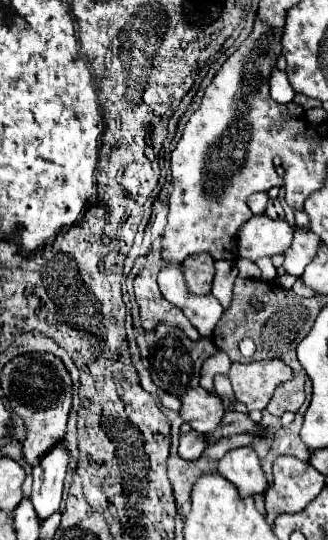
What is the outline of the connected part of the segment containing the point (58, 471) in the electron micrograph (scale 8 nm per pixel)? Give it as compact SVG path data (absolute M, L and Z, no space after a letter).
M61 441L55 445L39 465L33 467L33 491L31 501L35 511L39 513L39 519L47 519L51 513L59 511L61 495L63 495L63 483L69 467L69 449Z

